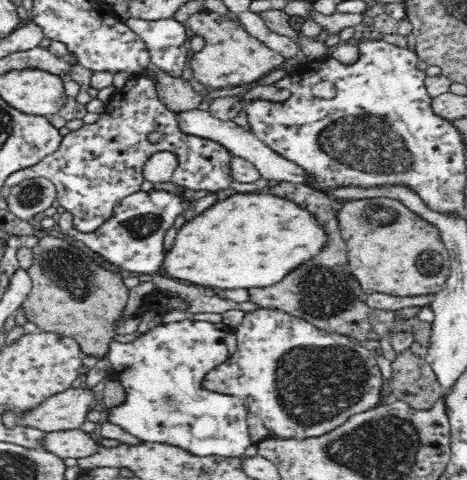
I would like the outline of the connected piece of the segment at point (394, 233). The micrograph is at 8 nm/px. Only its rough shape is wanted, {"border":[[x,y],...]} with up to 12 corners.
{"border":[[402,203],[337,213],[366,292],[438,293],[451,272],[440,233]]}

